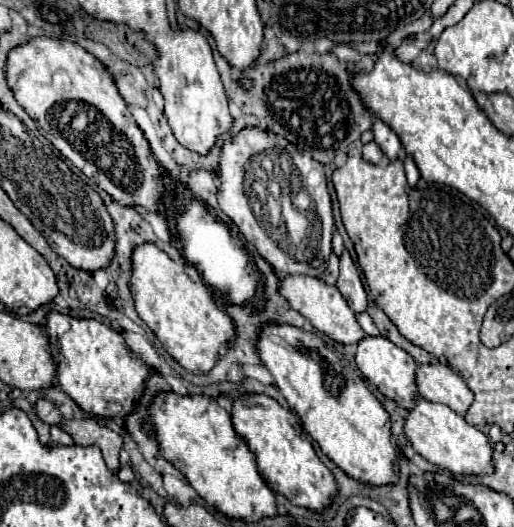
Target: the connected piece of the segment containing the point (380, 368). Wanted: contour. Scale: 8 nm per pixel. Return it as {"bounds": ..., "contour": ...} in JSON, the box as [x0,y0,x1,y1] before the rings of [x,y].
{"bounds":[355,337,419,411],"contour":[[[365,337],[357,345],[357,355],[355,355],[359,371],[365,375],[365,379],[375,385],[387,399],[393,399],[399,407],[405,411],[415,409],[419,401],[419,389],[417,389],[417,379],[415,379],[415,369],[417,363],[409,353],[387,341],[385,337]]]}

